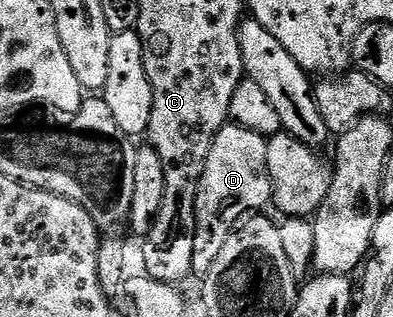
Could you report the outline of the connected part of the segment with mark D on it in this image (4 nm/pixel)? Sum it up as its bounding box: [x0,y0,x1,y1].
[192,124,274,276]

